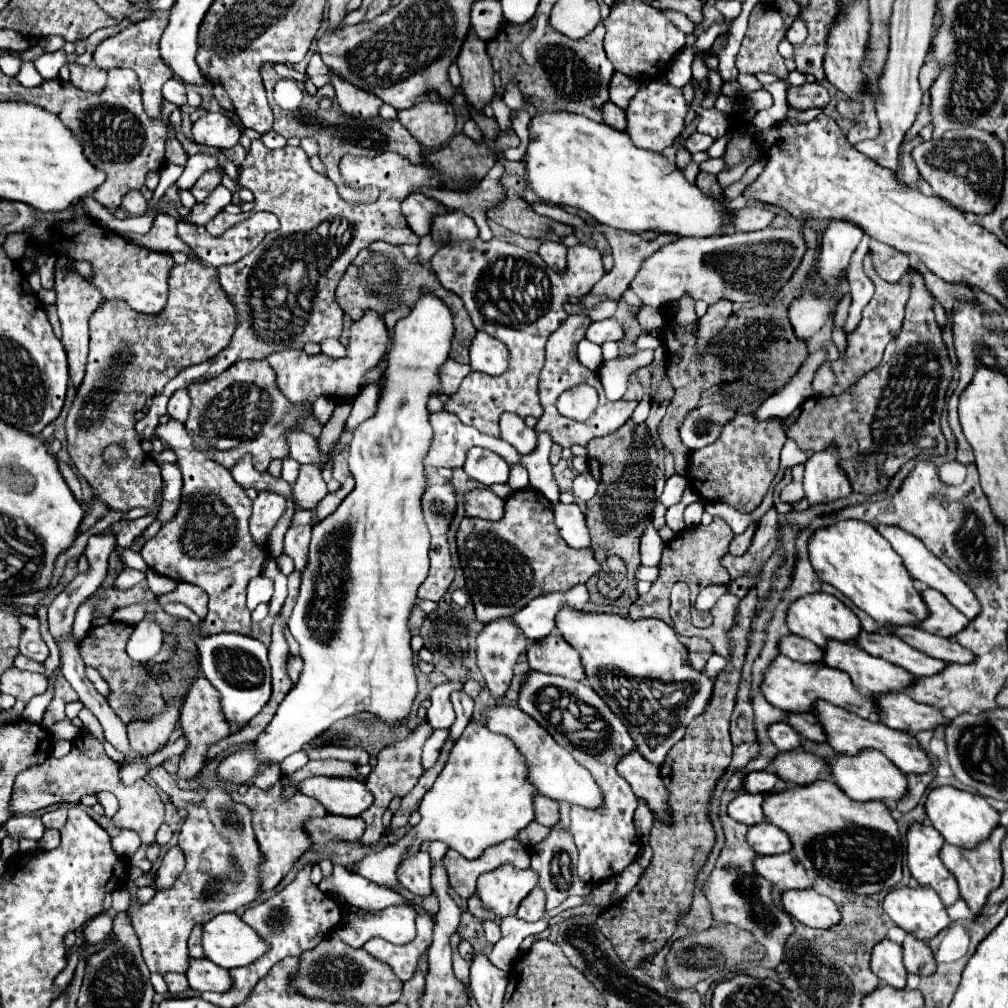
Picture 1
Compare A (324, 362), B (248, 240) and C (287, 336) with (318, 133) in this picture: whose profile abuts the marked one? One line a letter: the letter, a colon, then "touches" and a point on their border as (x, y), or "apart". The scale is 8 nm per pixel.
A: apart
B: apart
C: touches (401, 155)

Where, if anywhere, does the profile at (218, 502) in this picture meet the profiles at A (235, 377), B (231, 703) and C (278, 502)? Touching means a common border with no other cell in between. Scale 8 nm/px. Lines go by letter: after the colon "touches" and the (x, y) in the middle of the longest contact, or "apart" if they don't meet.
A: touches (201, 450)
B: touches (225, 632)
C: touches (250, 531)

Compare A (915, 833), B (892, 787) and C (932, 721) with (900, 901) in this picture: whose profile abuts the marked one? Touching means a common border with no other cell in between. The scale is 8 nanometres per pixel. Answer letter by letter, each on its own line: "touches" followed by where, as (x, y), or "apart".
A: touches (932, 890)
B: apart
C: apart

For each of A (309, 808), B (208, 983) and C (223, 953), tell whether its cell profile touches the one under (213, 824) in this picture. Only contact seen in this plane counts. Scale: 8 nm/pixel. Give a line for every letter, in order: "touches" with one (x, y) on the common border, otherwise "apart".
A: touches (255, 837)
B: touches (188, 965)
C: touches (218, 914)

